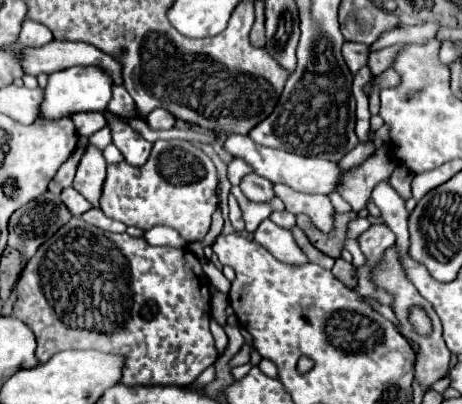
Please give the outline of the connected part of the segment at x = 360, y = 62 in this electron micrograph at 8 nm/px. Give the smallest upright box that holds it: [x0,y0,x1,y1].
[343,42,369,74]

